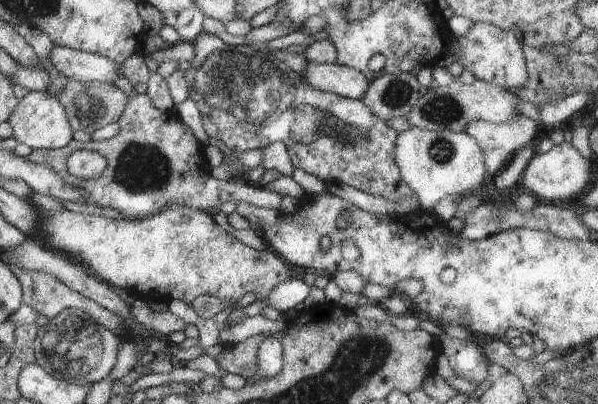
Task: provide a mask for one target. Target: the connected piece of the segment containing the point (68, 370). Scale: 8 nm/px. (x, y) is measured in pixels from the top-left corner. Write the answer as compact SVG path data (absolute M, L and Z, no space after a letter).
M75 308L62 309L55 317L48 319L47 323L37 329L34 341L35 364L42 366L45 373L50 373L56 378L63 378L67 383L92 386L105 379L113 369L120 344L121 340L118 337L107 331L97 321L93 321L87 313Z

